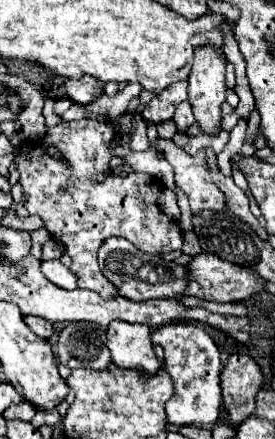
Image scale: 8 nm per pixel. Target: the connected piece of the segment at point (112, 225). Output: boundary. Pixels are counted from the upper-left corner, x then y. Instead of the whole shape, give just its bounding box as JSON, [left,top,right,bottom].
[18,120,183,298]

